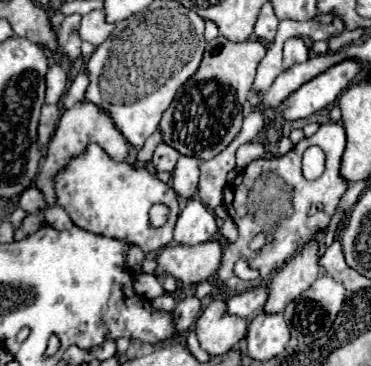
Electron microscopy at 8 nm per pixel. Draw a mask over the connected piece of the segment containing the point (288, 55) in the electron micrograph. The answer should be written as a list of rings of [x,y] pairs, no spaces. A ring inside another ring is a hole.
[[[292,37],[284,43],[284,69],[290,69],[296,63],[304,63],[308,59],[308,47],[300,37]]]

